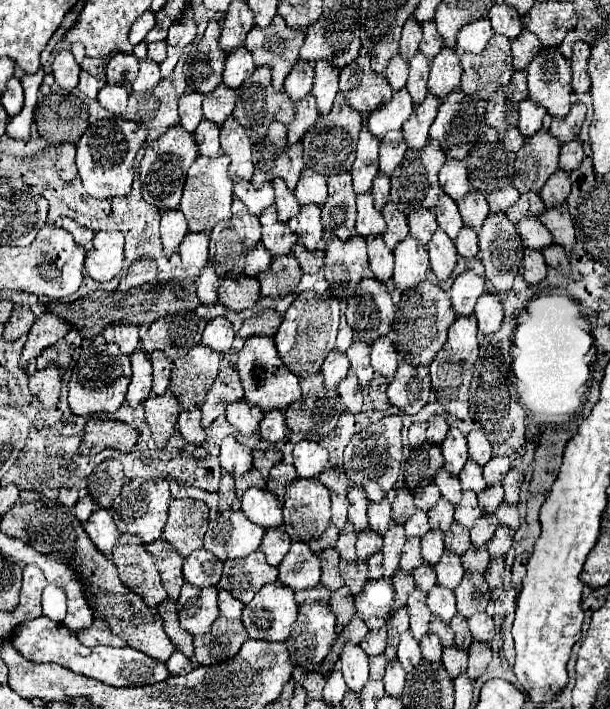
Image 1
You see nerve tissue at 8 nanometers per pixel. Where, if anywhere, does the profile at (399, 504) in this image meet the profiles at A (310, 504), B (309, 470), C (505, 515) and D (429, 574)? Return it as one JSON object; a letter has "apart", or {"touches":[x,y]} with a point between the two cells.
{"A":"apart","B":"apart","C":"apart","D":"apart"}

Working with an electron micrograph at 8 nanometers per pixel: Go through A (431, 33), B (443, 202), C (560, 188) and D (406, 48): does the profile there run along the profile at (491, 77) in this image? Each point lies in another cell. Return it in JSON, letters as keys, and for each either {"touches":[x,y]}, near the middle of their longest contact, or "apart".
{"A":"apart","B":"apart","C":"apart","D":"apart"}

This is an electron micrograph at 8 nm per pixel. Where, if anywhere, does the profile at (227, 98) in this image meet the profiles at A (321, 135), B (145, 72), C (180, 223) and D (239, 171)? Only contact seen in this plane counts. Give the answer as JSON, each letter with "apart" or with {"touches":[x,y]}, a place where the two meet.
{"A":"apart","B":"apart","C":"apart","D":{"touches":[225,120]}}

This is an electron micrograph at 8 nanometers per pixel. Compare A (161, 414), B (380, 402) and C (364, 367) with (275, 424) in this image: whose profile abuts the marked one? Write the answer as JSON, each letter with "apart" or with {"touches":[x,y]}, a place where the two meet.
{"A":"apart","B":"apart","C":"apart"}

